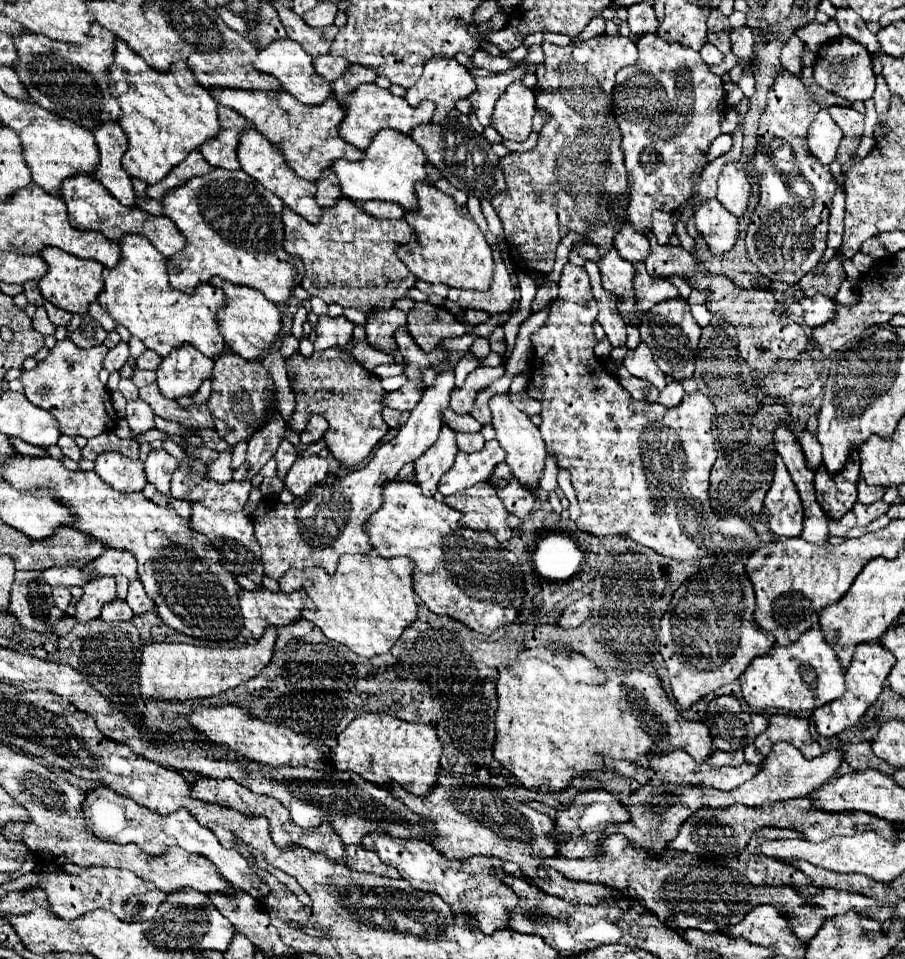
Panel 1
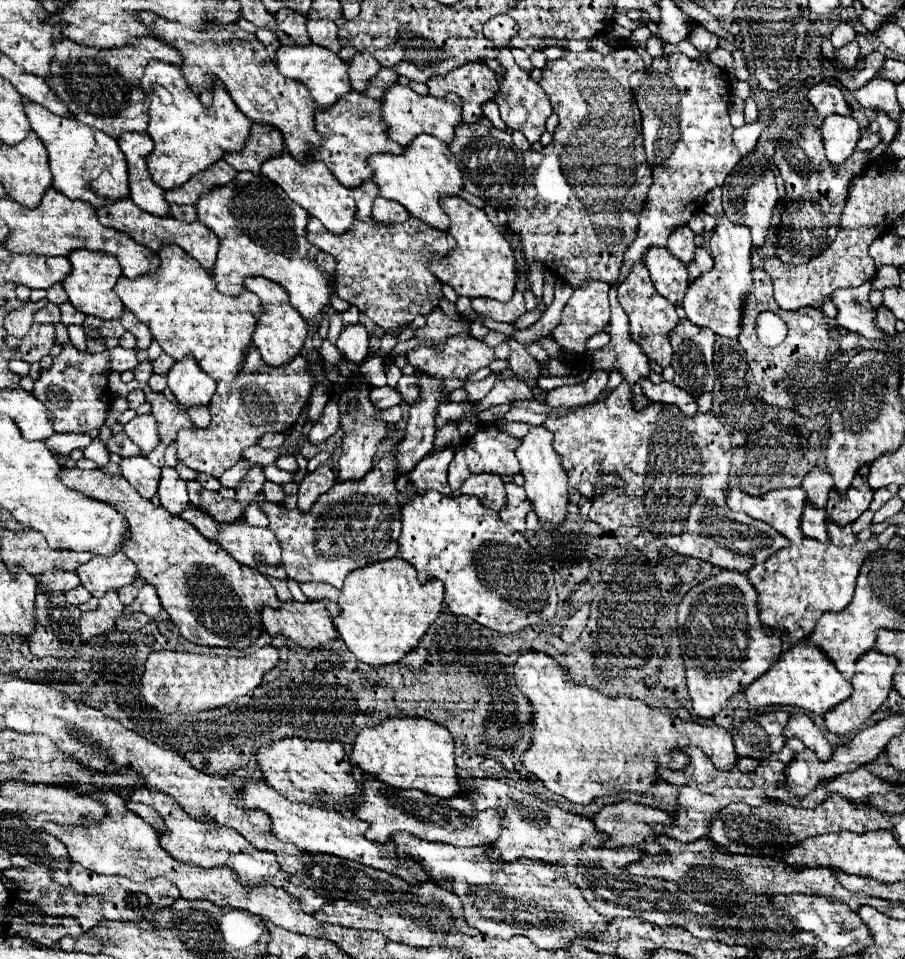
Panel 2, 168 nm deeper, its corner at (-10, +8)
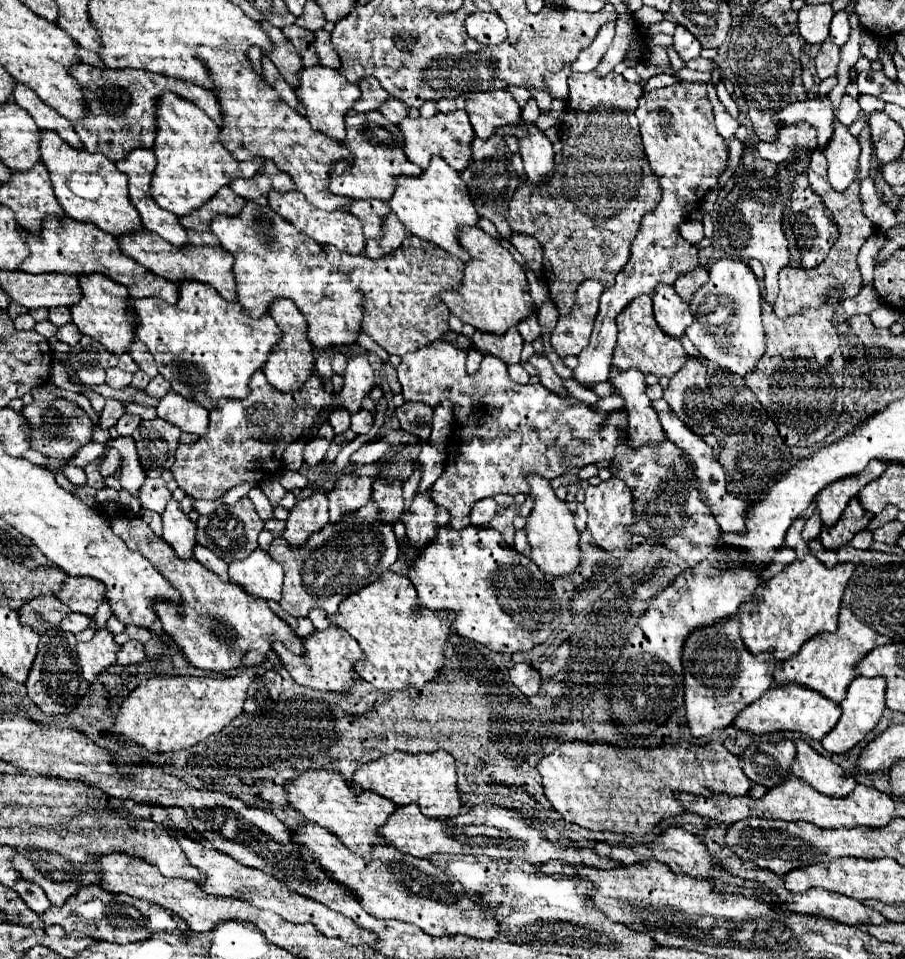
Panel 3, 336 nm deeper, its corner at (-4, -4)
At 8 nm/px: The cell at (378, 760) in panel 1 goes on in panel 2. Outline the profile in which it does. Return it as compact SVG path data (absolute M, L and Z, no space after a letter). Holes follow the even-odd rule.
M389 717L375 727L361 729L349 755L353 765L359 765L365 773L379 775L379 779L391 787L415 787L427 795L447 799L459 793L453 757L451 733L443 725L423 717Z

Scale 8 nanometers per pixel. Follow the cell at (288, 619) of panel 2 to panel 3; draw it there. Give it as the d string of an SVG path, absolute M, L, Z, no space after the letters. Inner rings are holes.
M331 627L325 631L315 631L307 639L303 639L303 645L307 649L305 655L293 655L291 651L285 651L283 645L277 649L277 655L281 657L285 669L291 673L291 677L309 689L317 691L333 691L333 693L349 693L353 683L357 681L355 673L355 663L365 659L363 649L353 641L353 637L339 627Z

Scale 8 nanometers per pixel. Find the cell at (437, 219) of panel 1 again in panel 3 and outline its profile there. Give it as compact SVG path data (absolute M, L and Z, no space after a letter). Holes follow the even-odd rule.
M461 227L459 239L471 255L471 261L465 265L463 285L441 293L441 301L455 317L483 333L505 333L537 313L537 307L529 295L529 283L523 267L499 243L499 239L487 235L479 227Z

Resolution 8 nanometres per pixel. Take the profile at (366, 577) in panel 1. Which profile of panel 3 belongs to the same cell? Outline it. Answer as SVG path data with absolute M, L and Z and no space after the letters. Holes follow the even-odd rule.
M385 571L377 581L347 597L337 615L327 615L321 609L309 613L315 629L331 625L345 629L365 651L365 661L357 665L357 673L381 691L403 691L423 687L433 681L445 661L445 645L453 631L453 611L433 611L417 605L417 591L405 575Z

